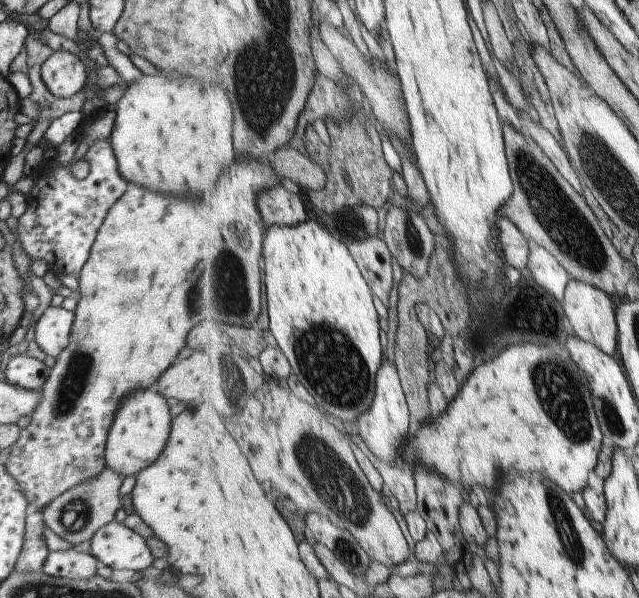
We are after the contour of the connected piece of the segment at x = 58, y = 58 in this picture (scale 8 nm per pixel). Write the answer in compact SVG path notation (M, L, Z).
M66 50L53 51L40 66L45 88L59 98L69 98L85 85L85 66Z

